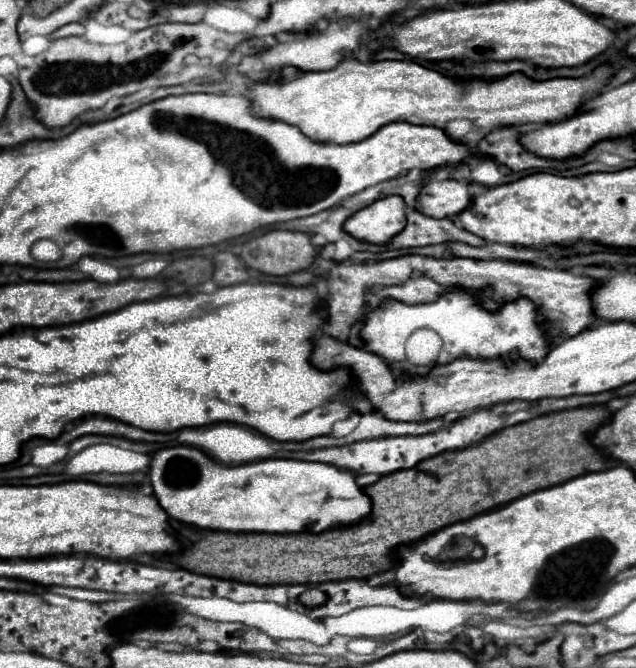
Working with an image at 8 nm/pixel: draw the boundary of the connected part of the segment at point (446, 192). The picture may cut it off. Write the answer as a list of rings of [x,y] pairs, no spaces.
[[[447,179],[447,181],[427,181],[419,193],[417,209],[427,217],[455,217],[471,203],[471,191],[467,183]]]

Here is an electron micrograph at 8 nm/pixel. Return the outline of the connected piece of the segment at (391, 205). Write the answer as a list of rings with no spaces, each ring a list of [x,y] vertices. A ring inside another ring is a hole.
[[[401,197],[379,199],[345,221],[345,231],[367,243],[387,243],[403,227],[405,203]]]

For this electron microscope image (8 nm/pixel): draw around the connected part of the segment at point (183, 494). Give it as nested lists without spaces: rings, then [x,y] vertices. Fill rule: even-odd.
[[[177,445],[177,447],[167,447],[157,451],[151,457],[151,483],[155,489],[155,497],[159,501],[159,505],[167,511],[167,515],[171,519],[189,523],[189,525],[197,525],[201,529],[213,529],[213,531],[231,531],[231,533],[303,533],[303,529],[311,531],[311,533],[323,533],[323,529],[331,529],[331,525],[351,525],[351,521],[363,521],[363,517],[367,517],[367,513],[371,513],[371,501],[367,501],[367,493],[363,493],[363,489],[357,485],[357,475],[347,471],[347,469],[339,469],[335,465],[327,465],[327,463],[311,463],[311,461],[295,461],[295,459],[263,459],[263,461],[255,461],[255,463],[247,463],[247,465],[223,465],[217,463],[213,459],[209,459],[201,449],[195,447],[187,447],[187,445]]]

